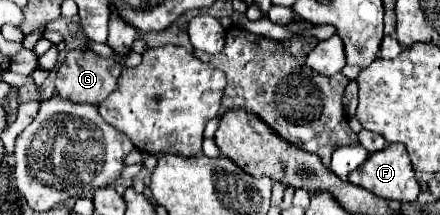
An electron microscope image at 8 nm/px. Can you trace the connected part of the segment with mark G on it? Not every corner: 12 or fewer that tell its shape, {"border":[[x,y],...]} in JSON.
{"border":[[70,50],[58,68],[64,100],[100,106],[118,88],[120,64]]}

